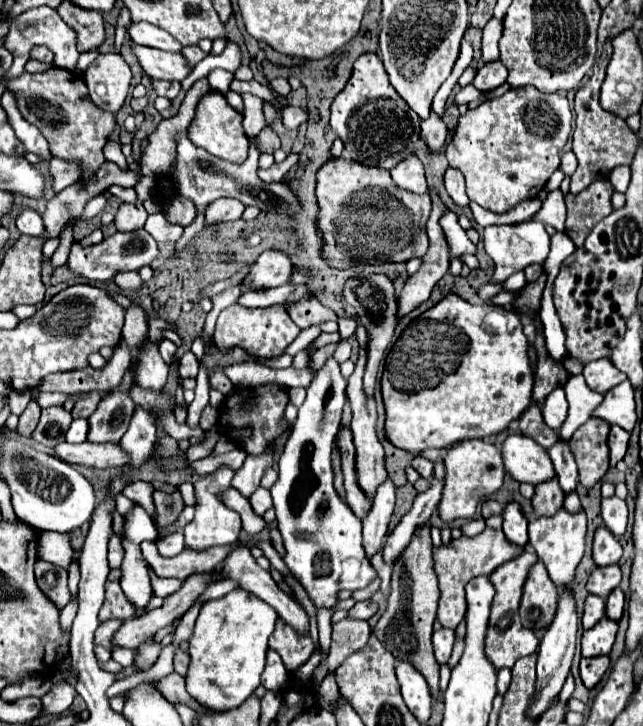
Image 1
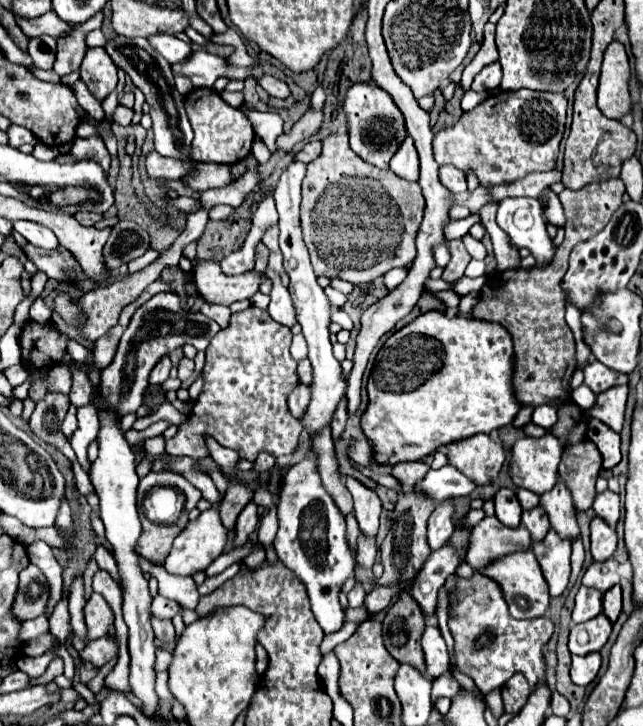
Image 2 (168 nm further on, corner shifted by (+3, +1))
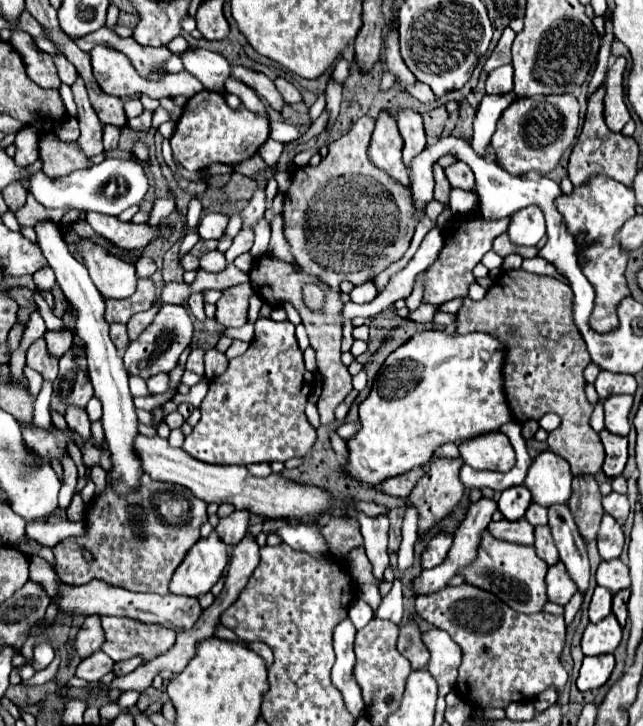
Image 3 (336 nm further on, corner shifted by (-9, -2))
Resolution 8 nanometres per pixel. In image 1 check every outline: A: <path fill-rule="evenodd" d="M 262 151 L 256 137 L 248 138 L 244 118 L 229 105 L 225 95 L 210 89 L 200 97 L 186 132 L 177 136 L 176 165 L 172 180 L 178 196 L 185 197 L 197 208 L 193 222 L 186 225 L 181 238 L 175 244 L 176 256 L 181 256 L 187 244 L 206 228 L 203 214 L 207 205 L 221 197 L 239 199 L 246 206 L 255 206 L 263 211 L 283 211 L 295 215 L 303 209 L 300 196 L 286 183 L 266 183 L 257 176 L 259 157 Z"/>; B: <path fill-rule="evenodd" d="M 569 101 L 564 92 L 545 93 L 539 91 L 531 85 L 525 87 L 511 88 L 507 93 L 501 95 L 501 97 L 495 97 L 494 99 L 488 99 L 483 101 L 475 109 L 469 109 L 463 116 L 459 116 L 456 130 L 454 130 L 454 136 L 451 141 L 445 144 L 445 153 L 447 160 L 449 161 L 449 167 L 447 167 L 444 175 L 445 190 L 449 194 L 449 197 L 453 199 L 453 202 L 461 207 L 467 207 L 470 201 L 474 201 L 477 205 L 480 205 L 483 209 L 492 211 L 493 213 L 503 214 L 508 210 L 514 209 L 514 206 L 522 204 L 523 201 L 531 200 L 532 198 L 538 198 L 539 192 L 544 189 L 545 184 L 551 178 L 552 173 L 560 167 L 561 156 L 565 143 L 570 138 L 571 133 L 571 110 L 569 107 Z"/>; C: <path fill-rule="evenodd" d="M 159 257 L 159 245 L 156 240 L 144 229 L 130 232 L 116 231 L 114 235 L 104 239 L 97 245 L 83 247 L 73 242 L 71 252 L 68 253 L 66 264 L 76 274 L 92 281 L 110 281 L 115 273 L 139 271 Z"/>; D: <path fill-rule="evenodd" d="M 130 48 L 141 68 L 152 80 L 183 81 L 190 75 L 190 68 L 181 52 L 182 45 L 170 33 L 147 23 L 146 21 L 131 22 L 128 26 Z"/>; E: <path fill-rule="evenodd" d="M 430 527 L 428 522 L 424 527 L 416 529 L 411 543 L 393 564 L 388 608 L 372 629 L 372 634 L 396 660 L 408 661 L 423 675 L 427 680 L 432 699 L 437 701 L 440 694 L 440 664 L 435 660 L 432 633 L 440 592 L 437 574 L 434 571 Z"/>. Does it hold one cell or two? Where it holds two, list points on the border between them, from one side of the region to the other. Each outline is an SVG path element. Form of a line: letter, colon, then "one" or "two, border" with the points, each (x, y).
A: two, border (186, 132), (186, 136), (196, 146), (236, 164), (240, 164), (246, 159), (249, 138)
B: two, border (449, 166), (456, 168), (461, 173), (465, 182), (465, 192), (470, 200)
C: one
D: two, border (130, 42), (153, 46), (171, 52), (180, 52)
E: one

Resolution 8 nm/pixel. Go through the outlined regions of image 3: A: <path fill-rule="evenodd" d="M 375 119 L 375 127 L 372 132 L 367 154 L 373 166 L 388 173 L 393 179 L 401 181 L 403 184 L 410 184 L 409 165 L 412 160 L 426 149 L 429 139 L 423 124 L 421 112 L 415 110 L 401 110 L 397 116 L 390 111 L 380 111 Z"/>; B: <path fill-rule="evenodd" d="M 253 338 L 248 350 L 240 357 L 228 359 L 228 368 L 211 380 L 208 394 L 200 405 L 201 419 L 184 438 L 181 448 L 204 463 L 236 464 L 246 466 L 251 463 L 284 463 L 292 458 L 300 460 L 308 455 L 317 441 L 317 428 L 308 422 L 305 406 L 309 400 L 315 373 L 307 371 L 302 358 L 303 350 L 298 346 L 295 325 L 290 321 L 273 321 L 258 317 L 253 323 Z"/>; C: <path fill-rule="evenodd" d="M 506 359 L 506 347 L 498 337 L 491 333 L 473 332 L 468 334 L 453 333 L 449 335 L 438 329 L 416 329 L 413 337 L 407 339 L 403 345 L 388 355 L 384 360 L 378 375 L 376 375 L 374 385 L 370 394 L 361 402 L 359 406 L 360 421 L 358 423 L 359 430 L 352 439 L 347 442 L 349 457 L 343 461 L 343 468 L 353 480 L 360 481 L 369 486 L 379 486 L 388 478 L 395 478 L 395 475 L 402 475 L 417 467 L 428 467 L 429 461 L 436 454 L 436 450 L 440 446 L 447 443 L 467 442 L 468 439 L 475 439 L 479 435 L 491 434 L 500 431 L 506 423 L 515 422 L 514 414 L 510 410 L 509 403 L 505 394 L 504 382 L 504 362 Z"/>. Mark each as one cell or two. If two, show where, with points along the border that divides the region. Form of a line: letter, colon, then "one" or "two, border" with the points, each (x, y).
A: two, border (397, 116), (397, 127), (403, 139), (401, 159), (408, 166)
B: one
C: one

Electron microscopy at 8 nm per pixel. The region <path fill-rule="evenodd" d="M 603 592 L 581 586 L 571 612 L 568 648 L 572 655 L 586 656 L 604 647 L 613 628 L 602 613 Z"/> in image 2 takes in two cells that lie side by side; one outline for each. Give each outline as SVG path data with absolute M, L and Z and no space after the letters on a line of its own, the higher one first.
M582 585L578 589L571 612L572 624L588 622L602 613L602 597L603 592Z
M604 613L592 620L580 624L572 624L569 632L568 648L572 655L586 656L591 652L599 652L604 647L613 628Z

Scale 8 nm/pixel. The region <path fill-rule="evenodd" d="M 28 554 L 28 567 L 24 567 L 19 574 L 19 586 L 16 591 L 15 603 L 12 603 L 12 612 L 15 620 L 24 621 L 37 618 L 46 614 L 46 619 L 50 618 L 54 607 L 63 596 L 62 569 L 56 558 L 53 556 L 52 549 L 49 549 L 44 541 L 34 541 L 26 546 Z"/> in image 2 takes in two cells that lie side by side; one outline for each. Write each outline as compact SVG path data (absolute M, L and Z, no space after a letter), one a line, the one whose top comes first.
M34 541L26 546L28 559L33 566L37 566L46 575L48 582L48 603L46 607L46 619L50 618L54 607L63 596L62 569L56 558L53 556L52 549L49 549L44 541Z
M31 563L28 567L24 567L19 574L15 603L12 603L15 620L24 623L24 621L45 615L48 590L46 575L40 568Z

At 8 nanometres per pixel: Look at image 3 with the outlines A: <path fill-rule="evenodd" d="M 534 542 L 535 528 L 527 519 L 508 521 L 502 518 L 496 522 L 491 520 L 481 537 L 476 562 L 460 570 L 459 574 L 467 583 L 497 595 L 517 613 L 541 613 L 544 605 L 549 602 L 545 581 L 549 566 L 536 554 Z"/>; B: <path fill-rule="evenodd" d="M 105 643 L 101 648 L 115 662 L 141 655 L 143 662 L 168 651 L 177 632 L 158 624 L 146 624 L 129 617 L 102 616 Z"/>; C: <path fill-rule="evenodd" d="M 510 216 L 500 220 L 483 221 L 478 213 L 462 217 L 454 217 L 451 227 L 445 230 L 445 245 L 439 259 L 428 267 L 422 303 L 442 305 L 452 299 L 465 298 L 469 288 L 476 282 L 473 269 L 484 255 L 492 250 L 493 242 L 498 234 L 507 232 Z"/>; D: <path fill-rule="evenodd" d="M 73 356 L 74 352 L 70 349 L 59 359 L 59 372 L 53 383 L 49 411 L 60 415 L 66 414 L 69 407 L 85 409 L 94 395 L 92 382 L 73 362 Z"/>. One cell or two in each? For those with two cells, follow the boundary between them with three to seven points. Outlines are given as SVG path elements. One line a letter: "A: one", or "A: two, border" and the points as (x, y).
A: two, border (487, 529), (493, 537), (501, 540), (533, 546)
B: one
C: one
D: one

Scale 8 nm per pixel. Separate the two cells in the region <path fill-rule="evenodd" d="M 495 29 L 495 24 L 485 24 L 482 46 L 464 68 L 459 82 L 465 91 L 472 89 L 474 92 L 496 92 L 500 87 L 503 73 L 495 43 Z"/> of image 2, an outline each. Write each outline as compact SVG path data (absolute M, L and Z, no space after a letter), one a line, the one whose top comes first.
M490 22L485 24L482 46L473 60L464 68L461 76L462 80L459 82L465 91L471 89L472 81L477 73L489 64L499 61L499 53L495 43L495 29L495 24Z
M500 61L489 64L477 73L472 81L471 89L474 92L481 92L482 90L496 92L500 87L502 76Z

